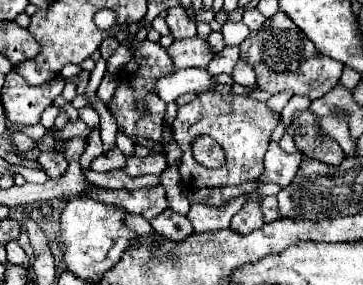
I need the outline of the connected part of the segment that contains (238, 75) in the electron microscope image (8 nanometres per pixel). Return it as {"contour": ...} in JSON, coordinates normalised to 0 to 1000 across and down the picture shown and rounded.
{"contour":[[[658,204],[653,225],[647,225],[647,239],[642,239],[642,281],[647,281],[653,295],[669,295],[669,302],[702,295],[697,239],[686,239],[686,225],[680,225],[669,204]]]}

